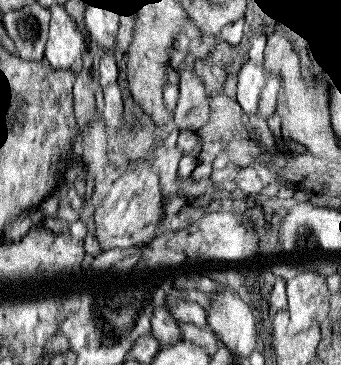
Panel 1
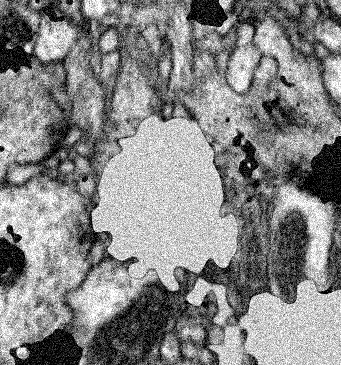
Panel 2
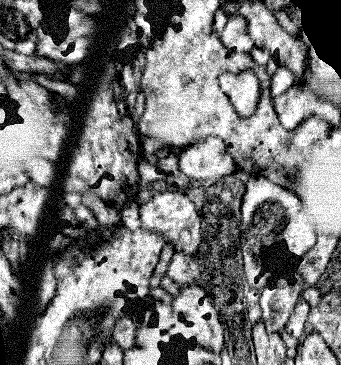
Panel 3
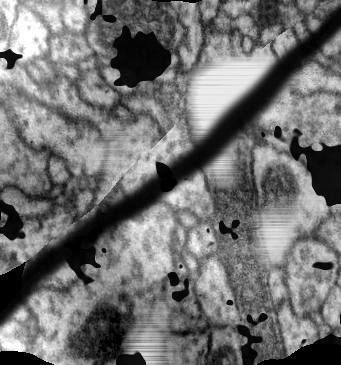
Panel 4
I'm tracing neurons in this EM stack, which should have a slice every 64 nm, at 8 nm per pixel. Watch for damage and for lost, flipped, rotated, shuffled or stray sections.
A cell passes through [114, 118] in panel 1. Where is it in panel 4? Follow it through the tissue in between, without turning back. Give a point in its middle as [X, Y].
[94, 89]

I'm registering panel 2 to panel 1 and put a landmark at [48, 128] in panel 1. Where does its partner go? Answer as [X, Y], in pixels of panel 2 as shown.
[38, 116]

